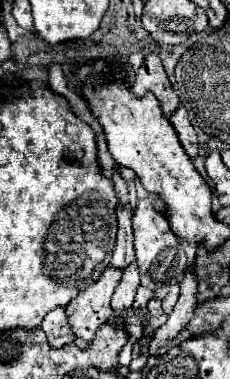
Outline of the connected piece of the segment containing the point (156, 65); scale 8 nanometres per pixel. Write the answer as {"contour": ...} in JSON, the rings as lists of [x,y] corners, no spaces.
{"contour":[[[158,53],[146,55],[142,67],[136,71],[132,91],[138,97],[152,91],[160,99],[160,105],[162,105],[162,111],[164,111],[166,117],[170,117],[180,105],[180,99],[174,93],[172,83],[168,81],[168,75],[166,75],[166,71],[162,67],[162,61],[160,61]]]}

